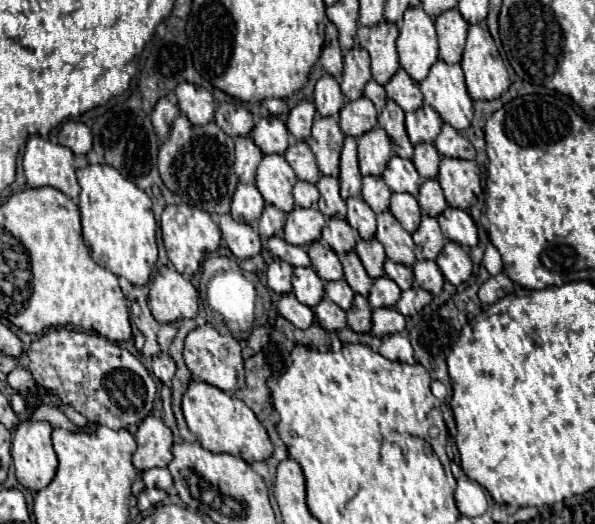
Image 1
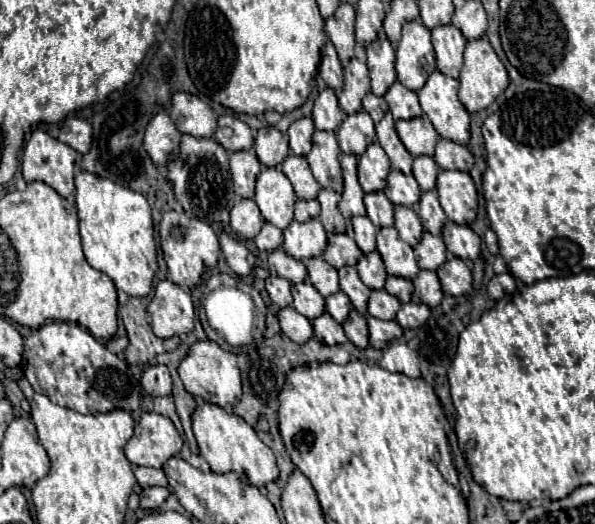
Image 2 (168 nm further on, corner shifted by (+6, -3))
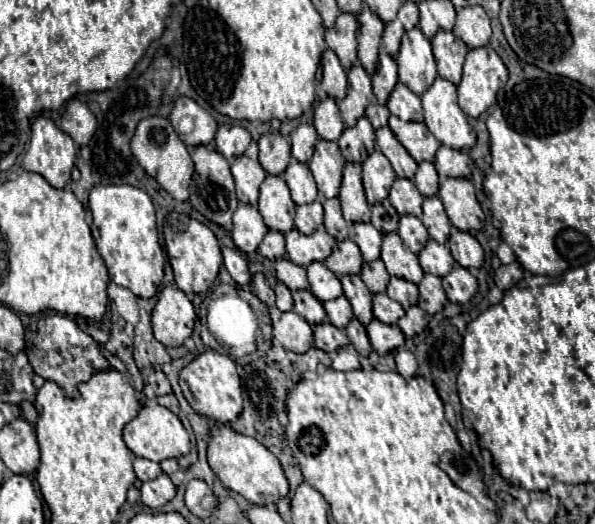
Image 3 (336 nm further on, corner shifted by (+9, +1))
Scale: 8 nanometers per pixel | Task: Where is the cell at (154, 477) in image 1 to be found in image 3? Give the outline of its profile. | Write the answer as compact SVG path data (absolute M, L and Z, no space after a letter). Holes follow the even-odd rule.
M136 457L136 459L134 459L134 473L136 473L136 477L138 477L140 481L150 481L150 479L156 479L156 477L162 473L162 469L160 469L160 465L154 463L154 461Z

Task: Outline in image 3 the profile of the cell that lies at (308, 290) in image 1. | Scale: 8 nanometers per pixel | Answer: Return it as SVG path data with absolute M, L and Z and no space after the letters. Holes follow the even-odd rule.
M308 289L292 291L292 299L294 299L294 311L298 315L302 315L310 325L318 325L318 323L326 321L326 311L324 311L322 303L312 295L312 291L308 291Z

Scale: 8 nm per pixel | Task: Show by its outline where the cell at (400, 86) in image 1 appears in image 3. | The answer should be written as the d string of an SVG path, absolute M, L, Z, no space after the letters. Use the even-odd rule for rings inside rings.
M396 83L394 91L388 97L386 107L390 109L392 115L400 117L402 121L422 121L422 105L420 105L420 97L414 95L404 83Z

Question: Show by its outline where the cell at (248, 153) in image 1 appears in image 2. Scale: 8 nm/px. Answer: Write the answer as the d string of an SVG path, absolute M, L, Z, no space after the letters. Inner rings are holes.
M254 149L231 153L231 175L235 193L243 199L255 197L255 179L261 171L261 163Z

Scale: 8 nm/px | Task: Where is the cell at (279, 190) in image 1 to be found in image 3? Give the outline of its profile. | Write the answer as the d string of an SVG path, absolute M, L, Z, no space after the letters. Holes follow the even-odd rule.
M268 175L260 185L258 211L264 217L268 229L286 233L294 227L294 201L288 191L288 185L280 175Z

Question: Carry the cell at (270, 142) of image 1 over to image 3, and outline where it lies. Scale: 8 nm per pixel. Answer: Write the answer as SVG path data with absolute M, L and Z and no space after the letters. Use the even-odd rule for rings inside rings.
M264 133L258 139L260 165L270 175L282 175L290 163L290 141L280 133Z

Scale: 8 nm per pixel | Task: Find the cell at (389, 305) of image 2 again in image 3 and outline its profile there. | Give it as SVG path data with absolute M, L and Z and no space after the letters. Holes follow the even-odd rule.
M376 293L374 295L372 311L374 311L374 317L376 319L380 319L384 323L390 323L390 325L394 325L404 315L402 305L396 303L396 301L392 301L386 293Z

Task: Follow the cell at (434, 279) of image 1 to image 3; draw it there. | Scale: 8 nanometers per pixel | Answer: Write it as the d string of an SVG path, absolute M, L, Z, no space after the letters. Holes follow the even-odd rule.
M424 275L424 279L418 283L418 291L420 291L420 301L418 307L422 307L424 311L428 311L430 315L442 311L446 299L446 293L442 289L442 279L438 275Z

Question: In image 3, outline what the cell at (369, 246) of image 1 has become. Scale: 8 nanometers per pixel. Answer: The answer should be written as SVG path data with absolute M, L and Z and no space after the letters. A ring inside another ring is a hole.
M374 259L370 263L364 263L362 271L360 271L360 277L372 293L384 293L386 285L388 285L388 279L390 279L382 259Z

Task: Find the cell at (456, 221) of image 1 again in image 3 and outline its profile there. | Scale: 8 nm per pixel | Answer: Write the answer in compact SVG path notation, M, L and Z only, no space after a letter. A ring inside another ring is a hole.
M456 227L450 229L450 239L448 247L452 251L452 257L458 261L462 267L480 267L484 261L484 253L476 237L472 237L468 231L460 231Z

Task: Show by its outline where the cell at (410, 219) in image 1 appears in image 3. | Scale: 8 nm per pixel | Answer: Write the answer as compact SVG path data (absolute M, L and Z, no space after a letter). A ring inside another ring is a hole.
M402 215L402 217L400 217L398 235L402 237L404 245L406 245L410 251L414 251L414 253L418 253L418 251L424 247L426 239L428 239L426 227L424 227L424 225L420 223L420 219L414 217L414 215Z

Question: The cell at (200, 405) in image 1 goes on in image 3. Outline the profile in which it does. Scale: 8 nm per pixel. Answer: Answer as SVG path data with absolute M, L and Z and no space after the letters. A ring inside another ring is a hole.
M228 423L210 427L208 441L208 465L224 487L240 493L252 505L268 505L288 493L288 481L280 467L278 457L250 435L240 435Z

